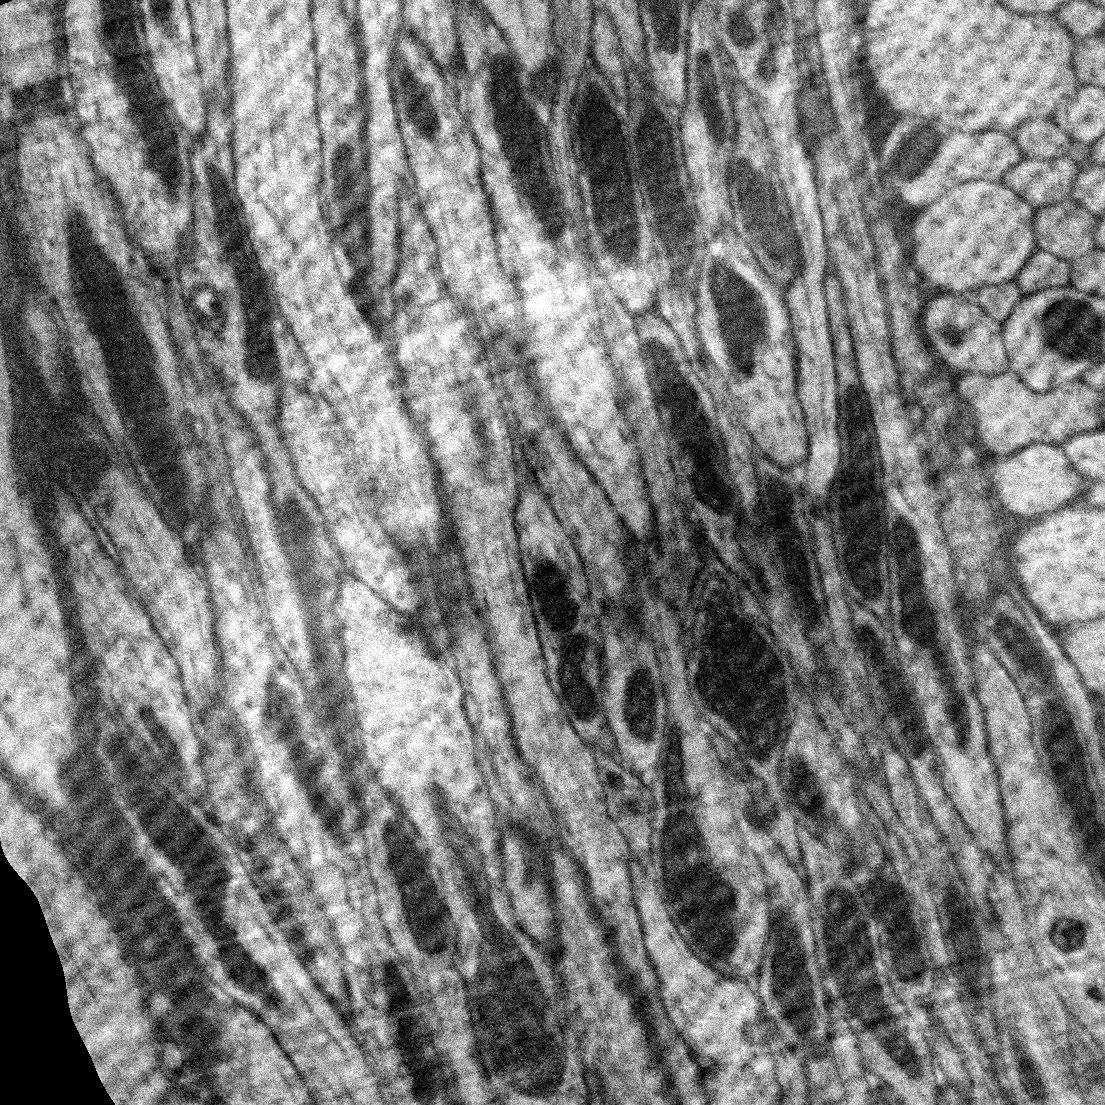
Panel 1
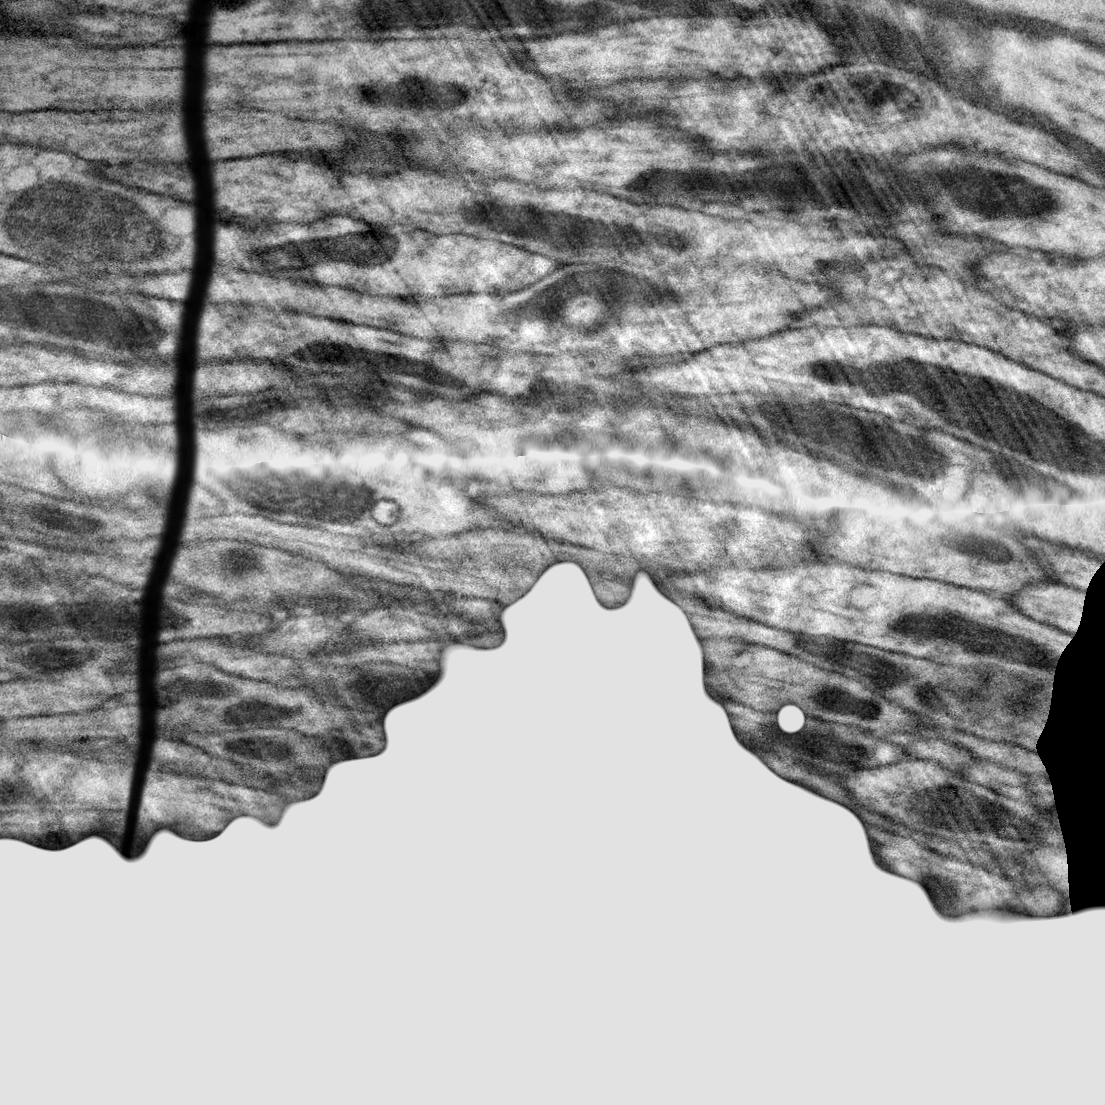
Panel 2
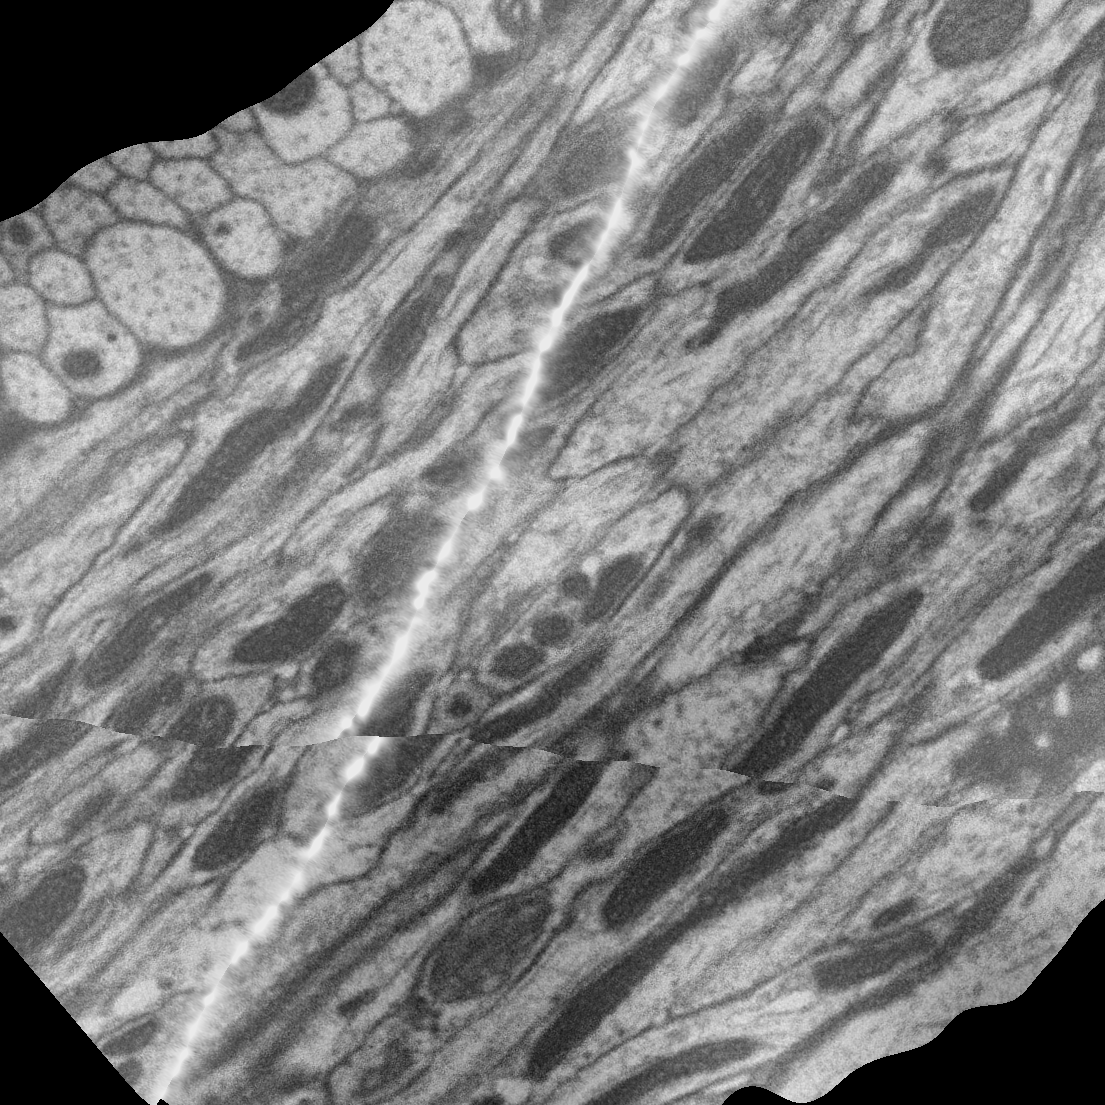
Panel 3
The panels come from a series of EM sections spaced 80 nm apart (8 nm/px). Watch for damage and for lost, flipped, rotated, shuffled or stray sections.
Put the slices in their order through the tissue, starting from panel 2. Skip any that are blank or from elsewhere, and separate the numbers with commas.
2, 1, 3

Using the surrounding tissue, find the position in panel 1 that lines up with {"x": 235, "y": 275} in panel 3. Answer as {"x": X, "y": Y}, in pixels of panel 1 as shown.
{"x": 1035, "y": 514}

